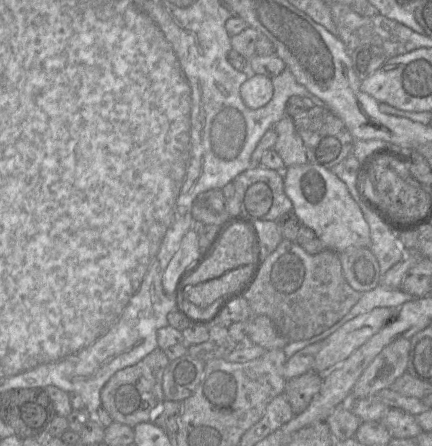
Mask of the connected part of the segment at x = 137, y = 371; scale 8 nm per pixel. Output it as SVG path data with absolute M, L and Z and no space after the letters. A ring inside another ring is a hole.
M156 348L137 364L119 370L101 389L101 407L107 411L113 421L132 428L143 422L151 422L156 408L161 407L165 400L163 375L169 363L164 350Z

